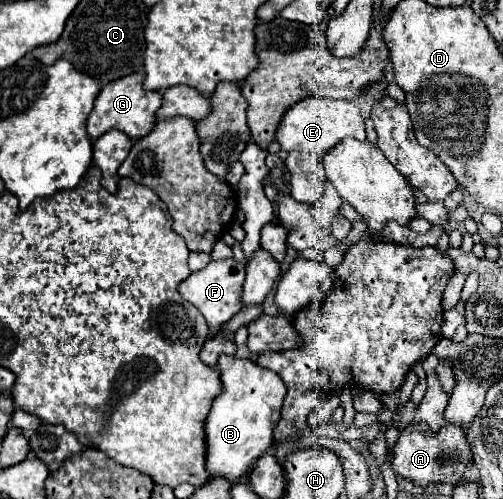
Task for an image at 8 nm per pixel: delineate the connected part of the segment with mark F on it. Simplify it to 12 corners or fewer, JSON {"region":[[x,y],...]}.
{"region":[[210,262],[180,286],[212,334],[242,310],[244,264]]}

